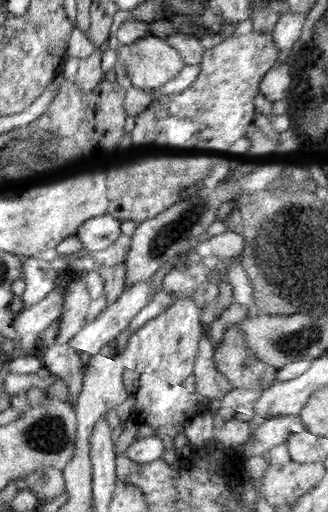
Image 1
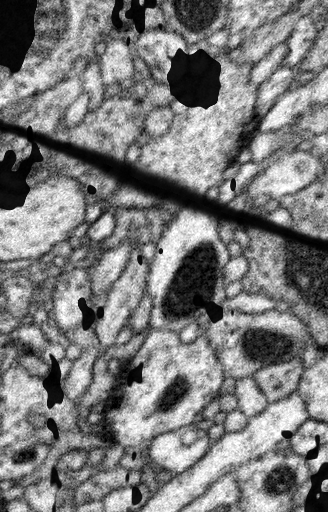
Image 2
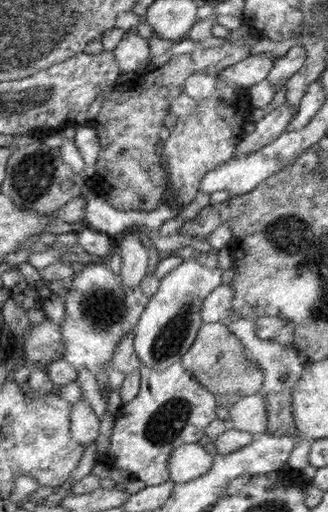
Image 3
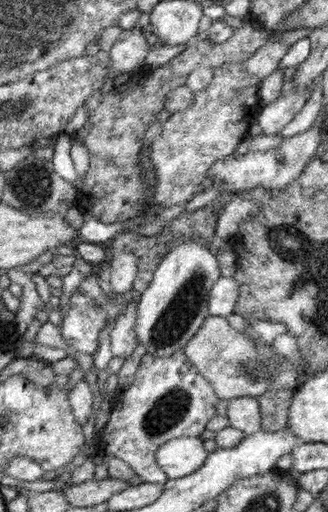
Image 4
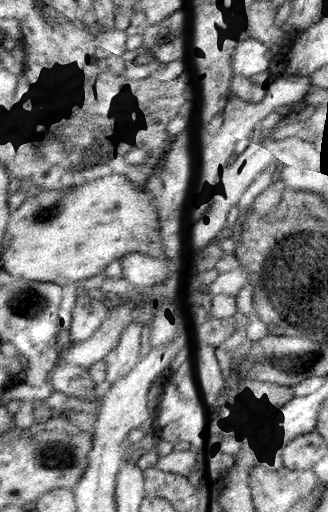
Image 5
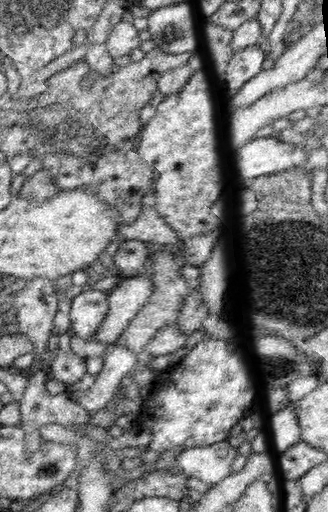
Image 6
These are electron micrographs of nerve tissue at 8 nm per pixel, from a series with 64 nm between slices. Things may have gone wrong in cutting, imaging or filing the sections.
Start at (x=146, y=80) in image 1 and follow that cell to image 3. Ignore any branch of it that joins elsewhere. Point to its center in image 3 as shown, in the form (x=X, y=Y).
(x=172, y=17)

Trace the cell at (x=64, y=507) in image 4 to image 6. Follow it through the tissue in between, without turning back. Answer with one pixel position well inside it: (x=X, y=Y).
(x=61, y=508)

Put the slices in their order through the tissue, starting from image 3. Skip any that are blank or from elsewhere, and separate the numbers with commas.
3, 4, 2, 6, 5, 1

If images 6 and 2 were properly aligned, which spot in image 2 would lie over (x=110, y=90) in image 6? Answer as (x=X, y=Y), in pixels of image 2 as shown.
(x=98, y=118)

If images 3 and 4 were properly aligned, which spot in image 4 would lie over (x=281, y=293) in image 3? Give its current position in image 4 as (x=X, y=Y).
(x=284, y=305)

